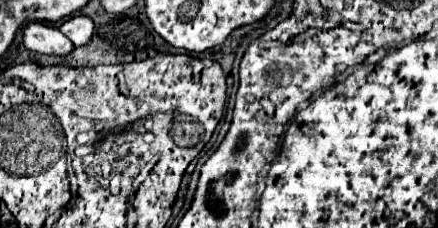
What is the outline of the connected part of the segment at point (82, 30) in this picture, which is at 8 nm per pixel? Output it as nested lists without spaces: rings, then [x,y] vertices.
[[[74,16],[70,20],[66,20],[60,30],[72,40],[74,46],[84,46],[88,44],[88,40],[92,38],[94,32],[94,22],[88,16]]]

